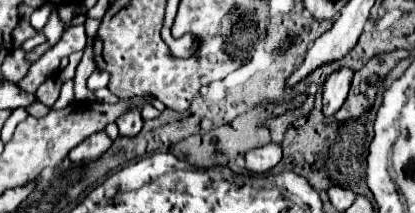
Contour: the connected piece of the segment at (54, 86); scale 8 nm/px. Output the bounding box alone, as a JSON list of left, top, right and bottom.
[35,78,61,106]

